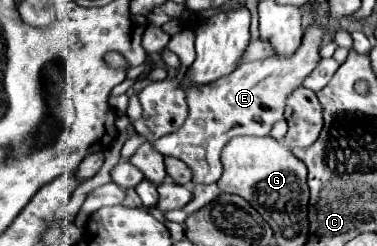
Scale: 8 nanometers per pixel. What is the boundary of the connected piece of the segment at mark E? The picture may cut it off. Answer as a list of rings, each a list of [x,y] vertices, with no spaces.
[[[311,22],[305,28],[301,48],[293,52],[293,56],[273,56],[255,62],[243,62],[233,74],[209,84],[207,88],[193,86],[187,92],[189,116],[177,132],[163,136],[153,142],[153,148],[163,156],[172,156],[183,160],[193,170],[191,184],[211,184],[217,182],[223,174],[221,150],[223,146],[241,134],[249,136],[269,136],[275,122],[283,118],[287,94],[303,86],[305,76],[313,72],[317,62],[321,60],[319,48],[323,36],[327,34],[327,26],[323,22]]]

